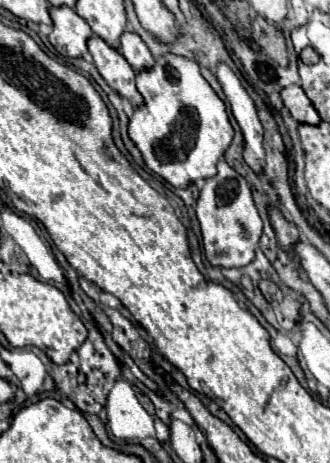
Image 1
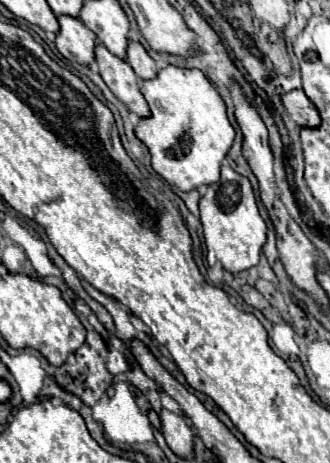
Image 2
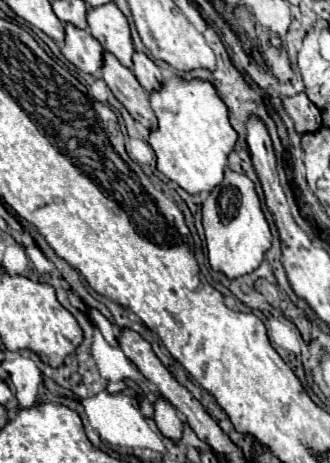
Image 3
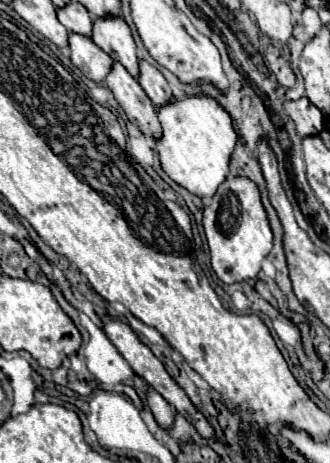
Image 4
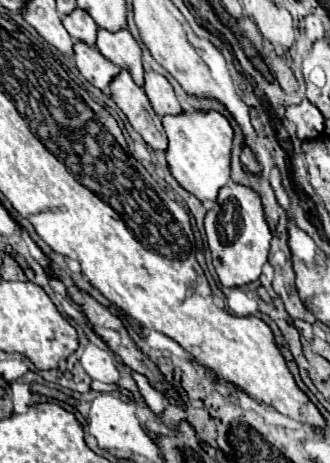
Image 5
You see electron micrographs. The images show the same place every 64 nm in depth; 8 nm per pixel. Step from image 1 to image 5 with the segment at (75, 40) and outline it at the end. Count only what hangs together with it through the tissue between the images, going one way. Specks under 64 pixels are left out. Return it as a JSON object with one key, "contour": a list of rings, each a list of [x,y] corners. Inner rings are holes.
{"contour":[[[76,42],[74,44],[74,60],[80,70],[80,74],[96,88],[100,88],[104,94],[108,94],[108,84],[120,74],[120,68],[114,66],[110,60],[106,60],[96,48]]]}

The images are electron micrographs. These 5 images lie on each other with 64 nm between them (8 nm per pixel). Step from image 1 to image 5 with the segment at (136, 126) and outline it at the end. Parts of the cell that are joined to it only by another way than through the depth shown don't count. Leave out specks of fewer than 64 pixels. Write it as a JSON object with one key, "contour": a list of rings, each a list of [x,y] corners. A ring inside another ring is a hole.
{"contour":[[[212,110],[208,114],[184,112],[180,116],[164,116],[162,124],[170,142],[166,160],[170,164],[172,176],[198,200],[216,202],[218,190],[224,188],[230,180],[230,150],[234,136],[230,122]]]}

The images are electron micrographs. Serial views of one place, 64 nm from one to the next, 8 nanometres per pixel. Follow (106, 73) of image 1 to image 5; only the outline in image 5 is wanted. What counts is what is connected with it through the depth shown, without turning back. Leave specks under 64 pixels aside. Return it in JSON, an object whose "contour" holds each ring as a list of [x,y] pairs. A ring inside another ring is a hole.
{"contour":[[[122,70],[112,80],[110,92],[116,106],[124,112],[130,126],[144,138],[144,142],[154,150],[164,152],[164,148],[168,148],[168,138],[164,134],[160,116],[152,110],[146,92],[134,84],[132,76]]]}

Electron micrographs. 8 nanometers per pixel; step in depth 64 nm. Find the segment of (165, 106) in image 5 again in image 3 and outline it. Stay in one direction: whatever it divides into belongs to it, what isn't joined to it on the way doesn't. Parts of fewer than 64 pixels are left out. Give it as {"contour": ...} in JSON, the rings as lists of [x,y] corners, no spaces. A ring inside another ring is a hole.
{"contour":[[[142,52],[134,54],[134,74],[136,74],[138,82],[142,84],[142,88],[146,92],[150,92],[150,94],[156,92],[160,88],[162,80],[164,80],[160,70],[158,70],[158,66],[146,54],[142,54]]]}

